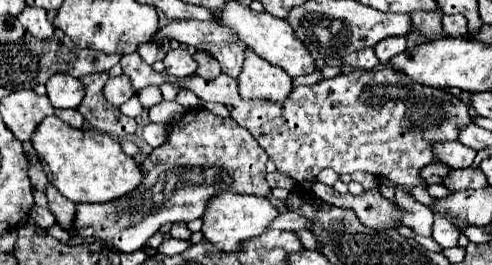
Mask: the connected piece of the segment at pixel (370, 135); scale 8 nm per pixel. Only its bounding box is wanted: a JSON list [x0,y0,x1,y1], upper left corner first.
[119,53,473,237]

